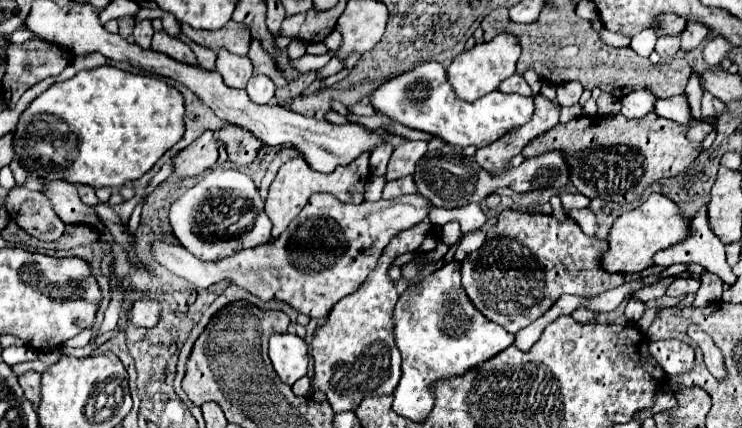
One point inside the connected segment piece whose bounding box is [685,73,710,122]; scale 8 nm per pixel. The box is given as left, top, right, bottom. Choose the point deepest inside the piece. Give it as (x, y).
(693, 90)

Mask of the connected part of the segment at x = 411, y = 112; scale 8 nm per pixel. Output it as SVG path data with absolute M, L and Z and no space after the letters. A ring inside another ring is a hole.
M436 61L418 65L408 73L388 79L374 93L370 93L370 103L376 113L388 115L396 123L402 123L410 129L426 131L434 137L440 137L448 145L474 145L476 149L482 149L504 137L504 133L510 133L512 129L528 123L534 113L534 99L514 93L506 95L500 91L492 91L474 103L458 99L452 85L448 83L446 69Z

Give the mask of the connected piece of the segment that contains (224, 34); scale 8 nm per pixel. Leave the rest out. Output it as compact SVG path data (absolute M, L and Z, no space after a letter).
M228 21L228 25L218 31L196 31L190 25L182 25L182 33L202 47L208 47L212 51L224 47L234 55L246 55L250 45L250 29L244 23L234 21Z

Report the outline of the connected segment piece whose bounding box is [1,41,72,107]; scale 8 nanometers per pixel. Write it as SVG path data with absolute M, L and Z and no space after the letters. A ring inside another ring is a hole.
M26 41L22 45L10 44L7 50L7 62L5 73L2 79L2 91L4 102L7 107L14 107L16 101L20 99L20 95L30 89L32 85L36 85L38 81L46 79L46 77L56 77L64 71L71 62L72 54L60 47L52 47L50 43L44 41ZM26 65L30 67L30 71L26 71Z

